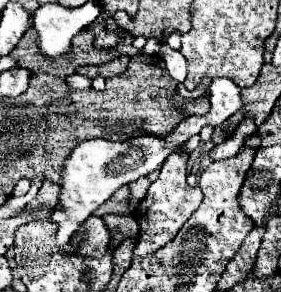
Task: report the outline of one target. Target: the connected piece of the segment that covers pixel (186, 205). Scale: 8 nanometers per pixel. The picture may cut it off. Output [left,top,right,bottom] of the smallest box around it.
[134,135,202,255]

